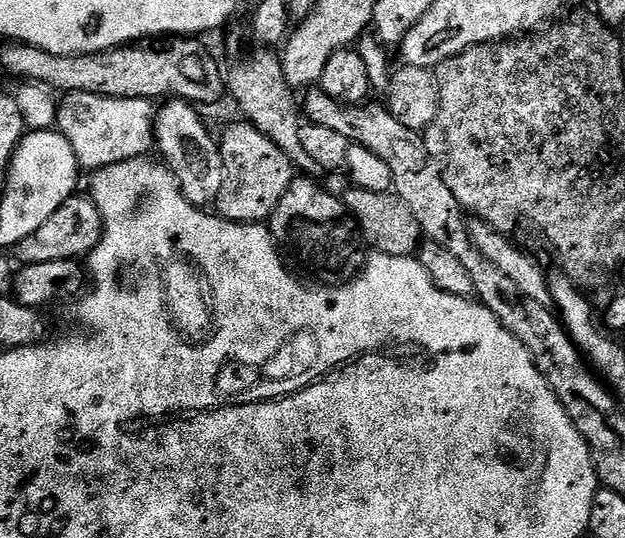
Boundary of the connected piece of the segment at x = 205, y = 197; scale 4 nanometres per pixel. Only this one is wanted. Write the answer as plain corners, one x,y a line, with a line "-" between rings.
168,100
154,114
154,146
163,165
171,170
180,184
180,194
192,206
208,208
215,203
224,183
224,165
217,139
208,135
195,105
183,100

